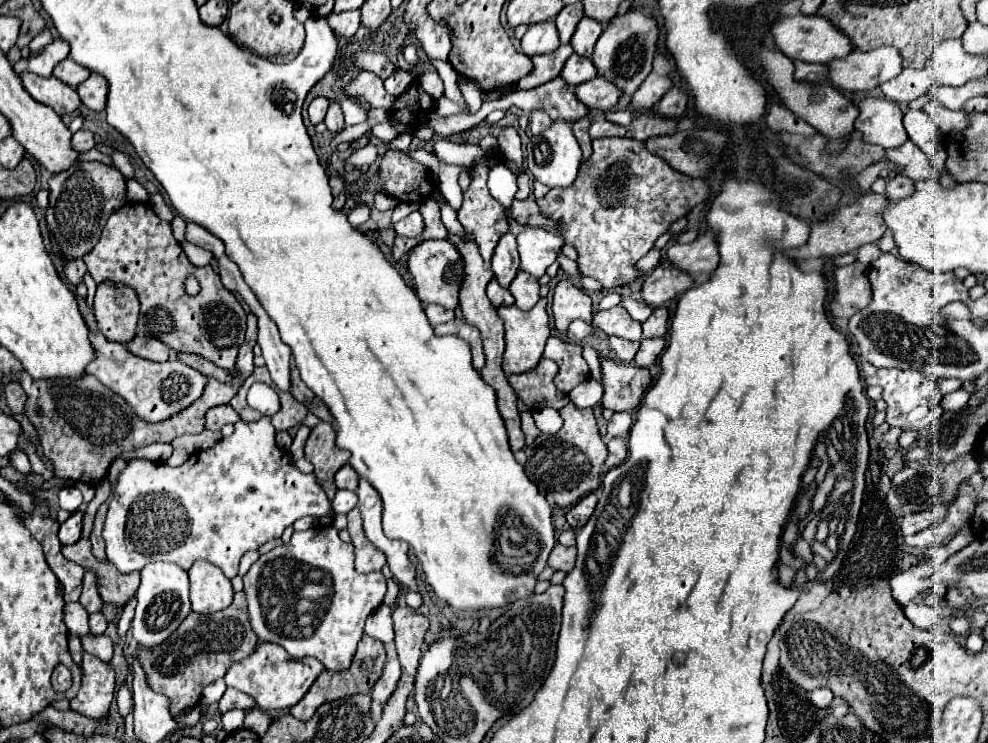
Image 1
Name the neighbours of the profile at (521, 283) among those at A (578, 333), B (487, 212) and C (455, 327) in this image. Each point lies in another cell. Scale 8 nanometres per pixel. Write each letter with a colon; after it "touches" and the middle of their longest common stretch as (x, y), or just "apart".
A: apart
B: apart
C: apart

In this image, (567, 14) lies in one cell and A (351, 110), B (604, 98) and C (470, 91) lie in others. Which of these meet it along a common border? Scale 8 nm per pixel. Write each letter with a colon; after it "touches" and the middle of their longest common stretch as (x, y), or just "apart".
A: apart
B: apart
C: apart

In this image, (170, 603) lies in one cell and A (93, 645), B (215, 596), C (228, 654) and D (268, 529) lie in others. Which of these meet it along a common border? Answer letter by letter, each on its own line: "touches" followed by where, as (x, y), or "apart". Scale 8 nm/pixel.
A: apart
B: touches (188, 590)
C: touches (166, 637)
D: touches (165, 561)

